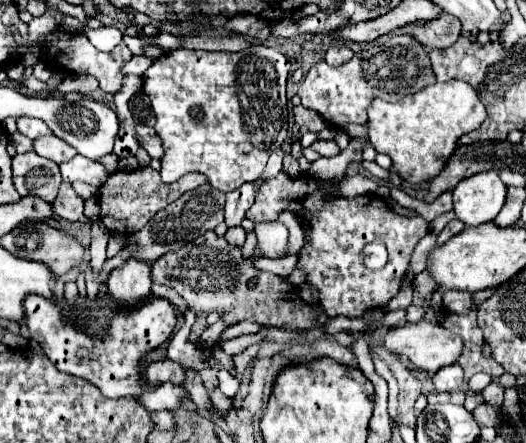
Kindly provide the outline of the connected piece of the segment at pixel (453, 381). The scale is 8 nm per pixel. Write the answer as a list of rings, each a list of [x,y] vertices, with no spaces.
[[[448,365],[446,369],[440,369],[440,373],[436,373],[432,377],[436,391],[456,391],[462,387],[464,377],[462,377],[462,369],[460,365]]]

